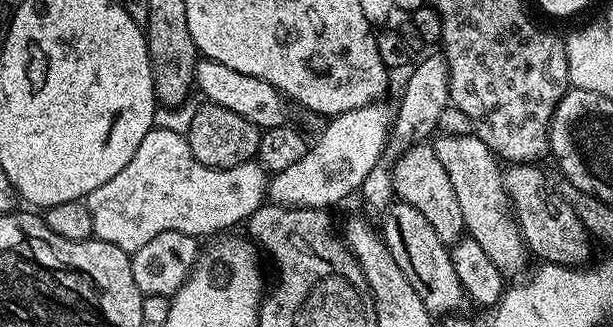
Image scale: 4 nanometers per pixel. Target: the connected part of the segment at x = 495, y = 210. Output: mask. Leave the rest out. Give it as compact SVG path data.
M443 134L434 141L433 147L441 166L445 166L445 174L449 174L449 182L453 182L466 235L475 240L477 246L485 250L485 254L489 254L493 266L501 270L503 277L515 278L511 276L517 275L526 266L529 253L527 243L523 241L523 235L515 221L515 214L511 211L511 199L507 197L503 185L504 169L495 153L474 134Z

